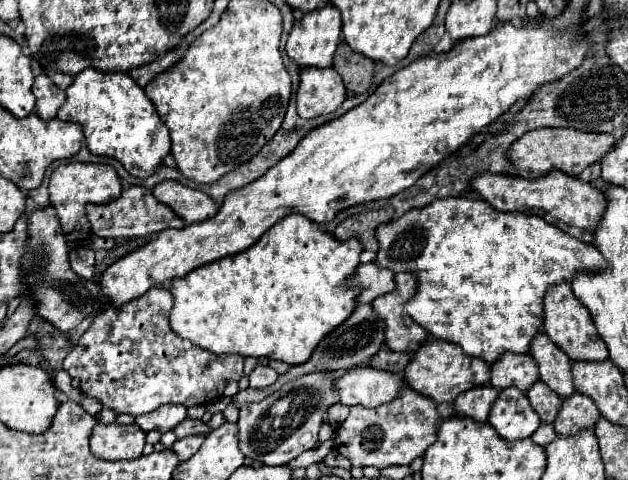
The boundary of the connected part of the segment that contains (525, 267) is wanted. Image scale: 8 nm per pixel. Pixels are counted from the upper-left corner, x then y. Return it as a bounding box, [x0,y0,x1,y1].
[375,195,605,363]

